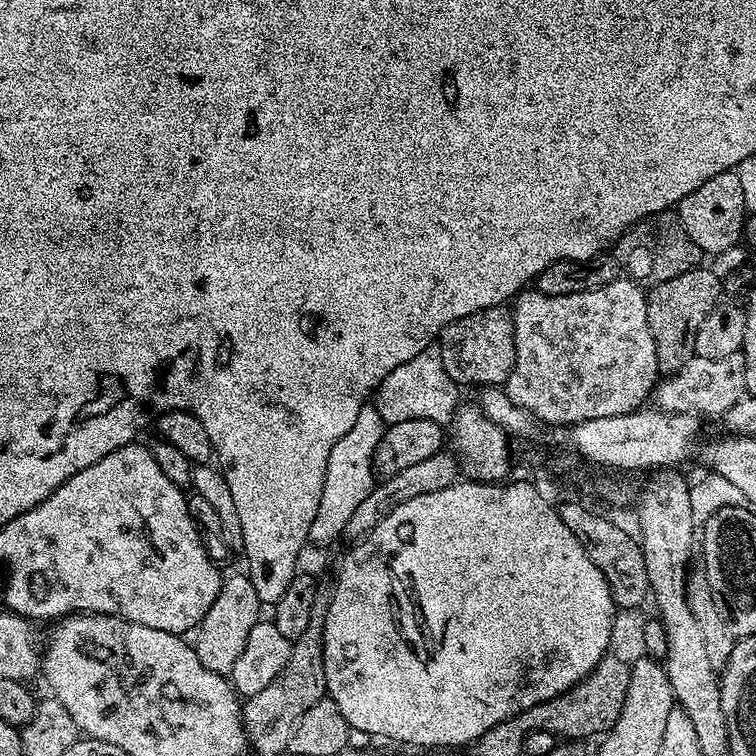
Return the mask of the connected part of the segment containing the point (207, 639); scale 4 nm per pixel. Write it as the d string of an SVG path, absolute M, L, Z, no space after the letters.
M246 574L232 576L220 585L218 598L214 598L214 606L206 610L202 622L195 629L194 647L198 654L198 662L206 666L206 670L214 670L221 674L231 673L234 662L238 662L242 650L246 646L246 638L250 638L250 630L262 619L262 605L258 594L254 594L254 586Z

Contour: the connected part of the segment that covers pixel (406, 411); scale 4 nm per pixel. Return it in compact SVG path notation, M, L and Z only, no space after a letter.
M433 346L422 350L422 354L414 354L410 362L402 362L402 366L394 366L390 374L374 393L374 403L378 414L384 419L385 425L398 422L410 422L410 418L426 418L447 425L461 407L461 389L446 374L446 366L442 366L442 354L439 347Z

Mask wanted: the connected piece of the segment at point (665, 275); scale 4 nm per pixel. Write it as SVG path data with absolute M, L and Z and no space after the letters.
M675 211L655 212L629 228L614 245L614 255L627 279L641 286L655 286L686 274L686 270L699 268L702 264L700 248L686 234L679 215Z

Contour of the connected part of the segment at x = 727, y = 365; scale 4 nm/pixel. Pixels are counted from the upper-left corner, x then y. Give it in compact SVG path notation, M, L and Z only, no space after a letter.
M743 351L730 354L730 358L702 358L692 356L677 372L665 375L658 384L659 411L686 412L697 418L723 417L746 395L746 362Z

